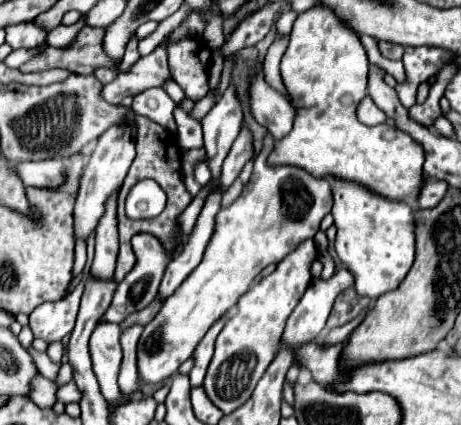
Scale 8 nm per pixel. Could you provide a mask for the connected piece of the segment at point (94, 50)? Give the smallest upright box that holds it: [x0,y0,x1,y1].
[21,26,117,76]

